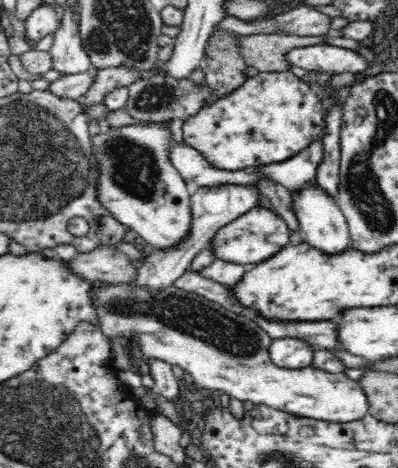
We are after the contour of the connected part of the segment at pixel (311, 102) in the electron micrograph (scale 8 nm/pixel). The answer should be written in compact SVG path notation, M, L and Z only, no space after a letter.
M260 72L216 103L202 107L193 116L185 120L182 131L185 145L195 149L210 167L222 171L254 169L255 166L266 166L280 163L301 149L308 147L311 141L320 140L325 126L325 110L320 102L317 89L298 79L292 72Z

